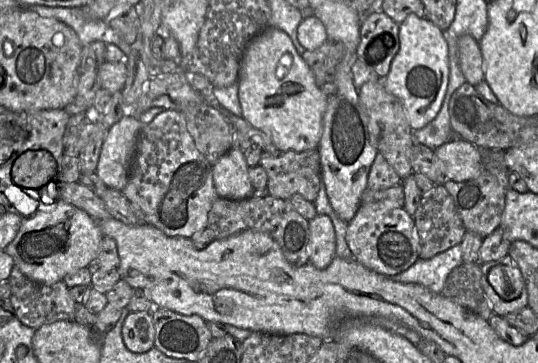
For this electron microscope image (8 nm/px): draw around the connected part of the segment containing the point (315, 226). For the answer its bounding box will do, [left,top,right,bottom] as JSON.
[309,214,336,269]

